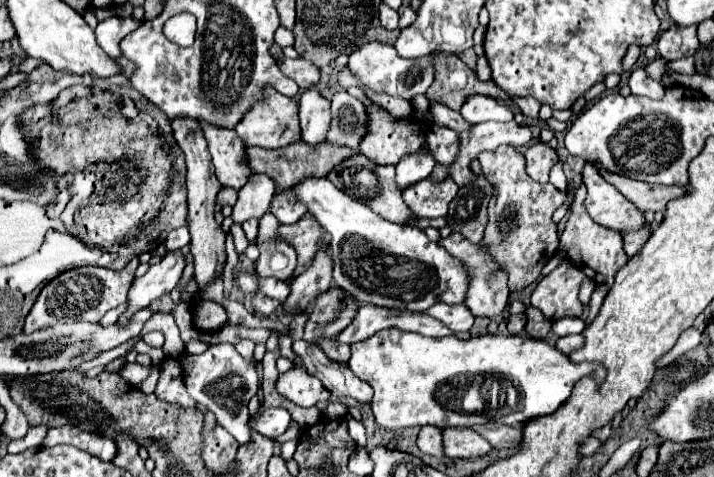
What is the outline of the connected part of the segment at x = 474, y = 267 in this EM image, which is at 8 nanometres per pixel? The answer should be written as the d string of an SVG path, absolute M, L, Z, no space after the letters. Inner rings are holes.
M452 232L448 238L442 238L440 244L452 254L458 256L458 260L466 260L466 264L470 264L470 272L474 272L474 280L470 282L468 294L466 294L466 306L470 308L470 312L474 316L482 316L482 318L496 318L502 314L504 306L506 306L506 298L510 294L508 290L508 274L498 266L498 262L488 254L488 250L484 248L482 242L472 244L466 236L462 236L460 232Z

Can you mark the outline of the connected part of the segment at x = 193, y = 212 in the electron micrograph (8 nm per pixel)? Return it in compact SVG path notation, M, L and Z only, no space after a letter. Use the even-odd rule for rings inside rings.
M174 120L172 124L174 138L180 146L180 150L186 156L186 188L188 188L188 230L190 230L190 252L194 256L194 276L200 284L200 290L206 290L208 282L218 276L224 270L224 240L226 234L222 232L220 224L214 220L214 208L216 208L216 196L220 192L220 184L214 176L214 166L210 164L210 154L206 148L206 138L200 128L200 124L194 124L194 120Z

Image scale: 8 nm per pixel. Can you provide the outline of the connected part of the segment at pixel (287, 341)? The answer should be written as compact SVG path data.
M279 333L279 345L281 356L288 358L293 361L296 357L296 354L292 350L293 340L289 336L284 336Z

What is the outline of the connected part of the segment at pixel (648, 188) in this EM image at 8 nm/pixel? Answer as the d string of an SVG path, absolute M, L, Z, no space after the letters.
M596 164L596 170L600 172L600 176L606 178L606 182L610 182L612 186L616 186L638 210L646 212L664 212L666 204L678 196L682 196L686 192L686 188L670 188L670 186L660 186L660 184L646 184L646 182L638 182L632 180L628 176L620 176L620 174L612 174L608 170L604 170L600 164Z

